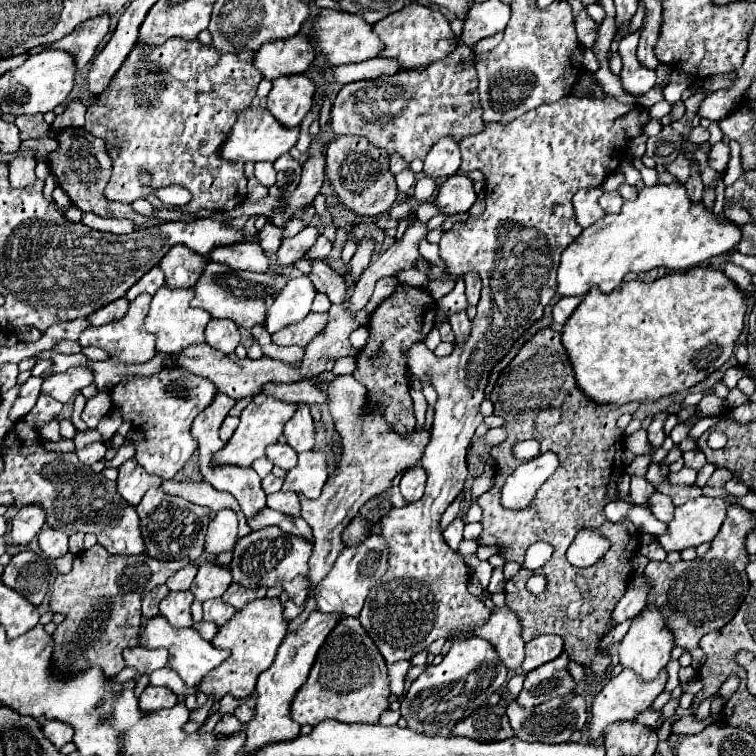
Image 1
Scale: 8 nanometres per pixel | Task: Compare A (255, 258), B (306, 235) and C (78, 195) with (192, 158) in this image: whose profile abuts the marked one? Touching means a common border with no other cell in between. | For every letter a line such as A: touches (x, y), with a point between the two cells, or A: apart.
A: apart
B: apart
C: touches (111, 166)

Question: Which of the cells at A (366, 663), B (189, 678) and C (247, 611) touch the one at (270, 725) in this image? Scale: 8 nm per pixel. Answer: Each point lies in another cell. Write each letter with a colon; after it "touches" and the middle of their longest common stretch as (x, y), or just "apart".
A: touches (308, 674)
B: apart
C: touches (270, 664)

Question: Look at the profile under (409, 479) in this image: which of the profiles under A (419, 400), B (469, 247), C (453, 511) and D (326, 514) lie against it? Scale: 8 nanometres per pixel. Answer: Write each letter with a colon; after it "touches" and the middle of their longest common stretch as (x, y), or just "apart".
A: apart
B: touches (424, 484)
C: apart
D: touches (411, 467)

